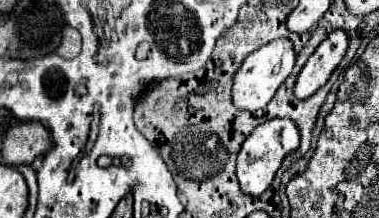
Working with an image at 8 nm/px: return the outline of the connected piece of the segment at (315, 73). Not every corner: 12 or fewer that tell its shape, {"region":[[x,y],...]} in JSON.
{"region":[[334,29],[298,75],[294,93],[308,99],[332,75],[348,49]]}

